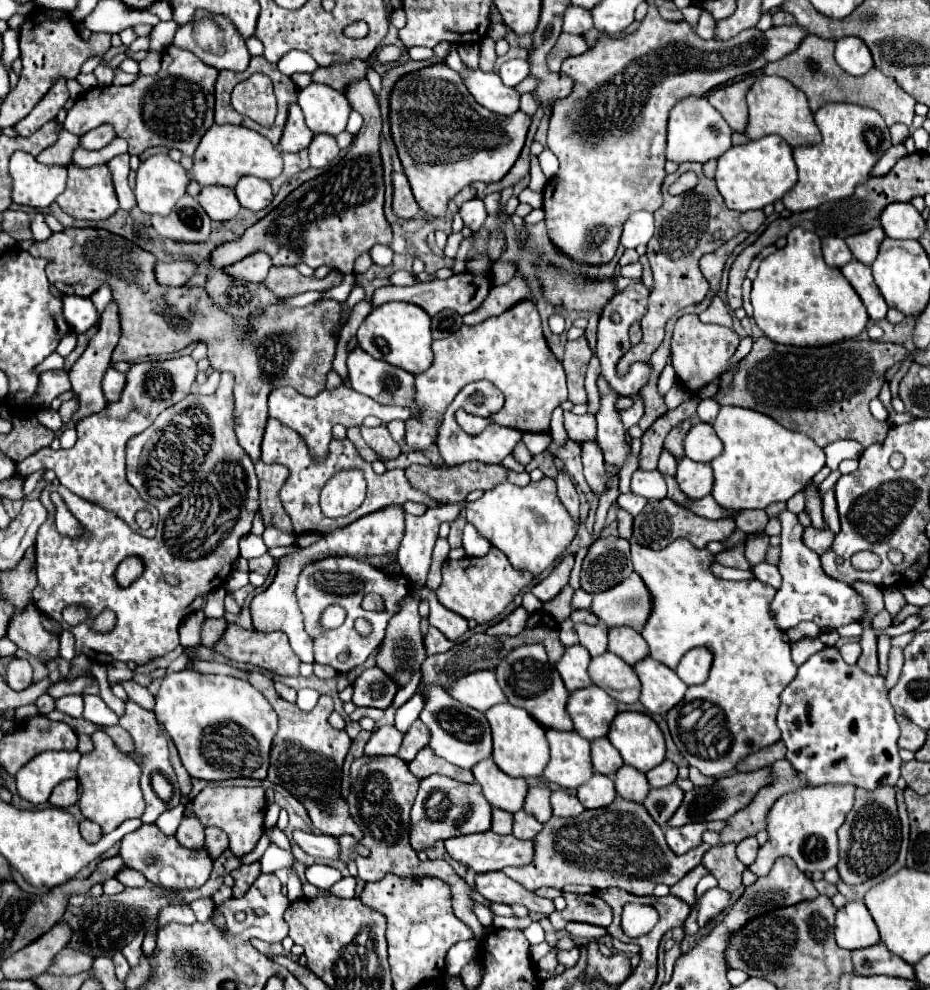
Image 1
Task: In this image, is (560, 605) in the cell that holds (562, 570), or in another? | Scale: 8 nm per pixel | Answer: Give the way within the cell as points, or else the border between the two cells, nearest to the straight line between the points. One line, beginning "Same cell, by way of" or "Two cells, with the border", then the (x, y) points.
Two cells, with the border (543, 604), (552, 601), (566, 585), (569, 585)

